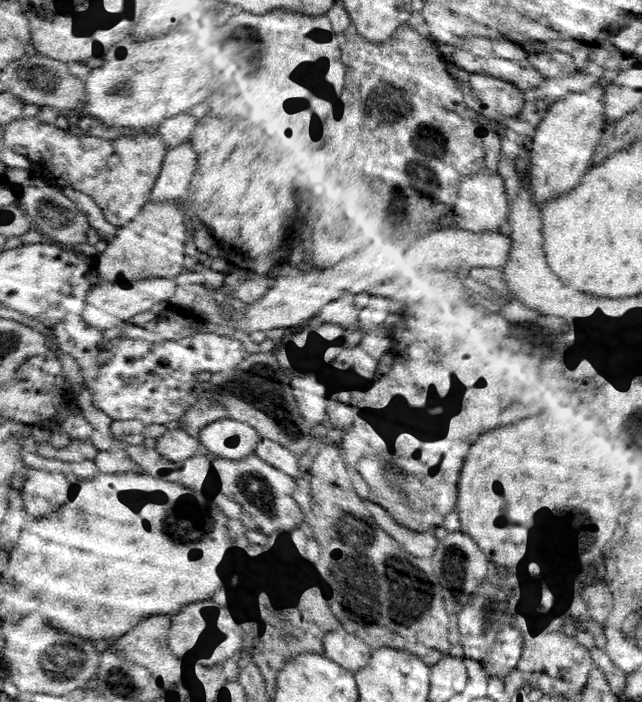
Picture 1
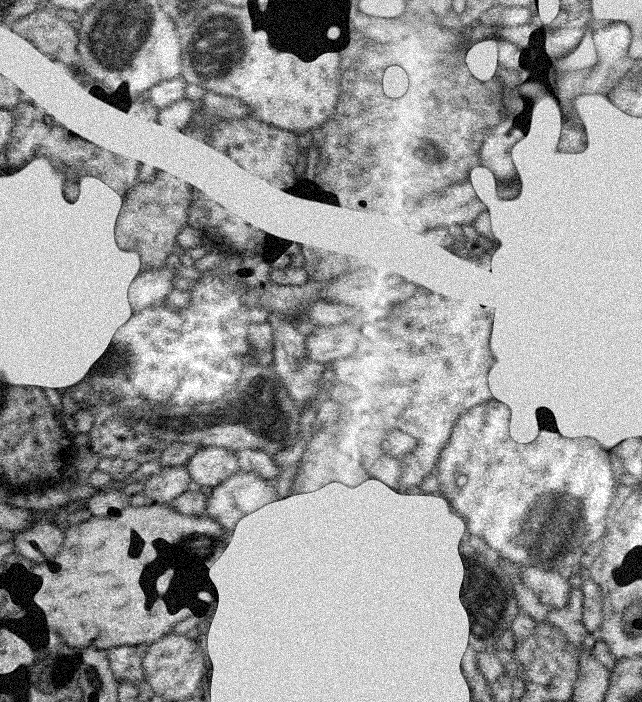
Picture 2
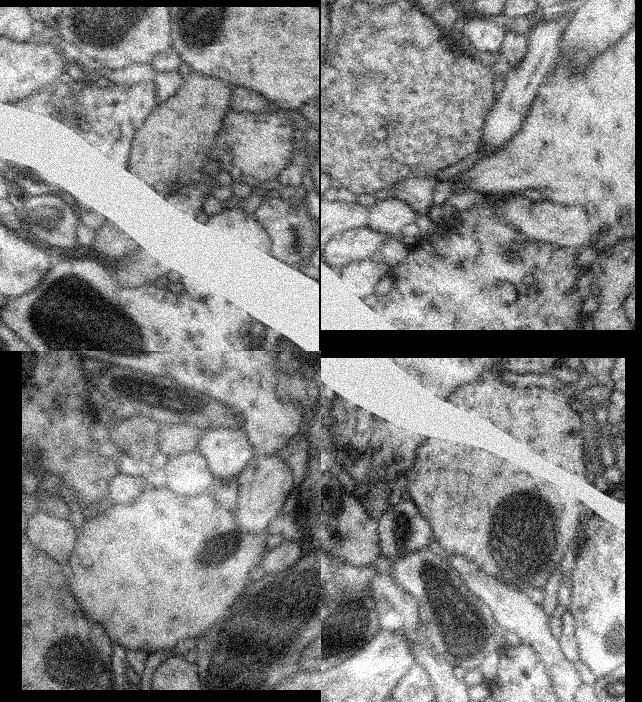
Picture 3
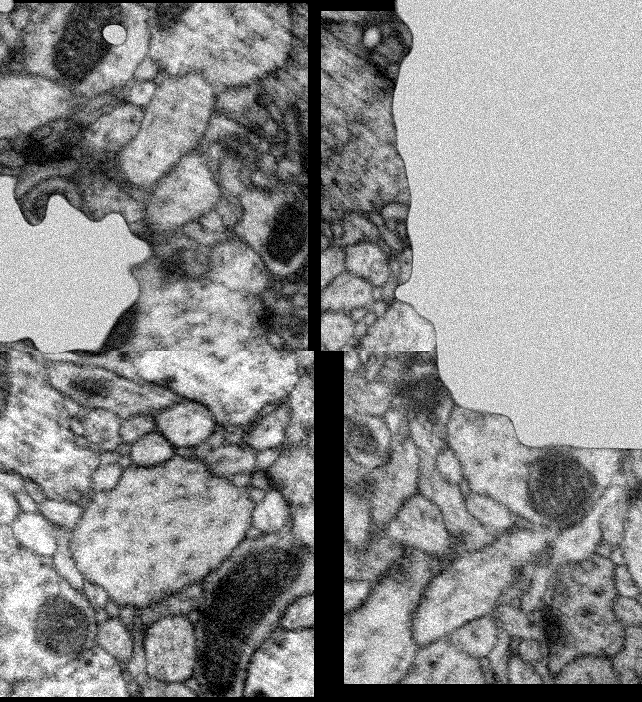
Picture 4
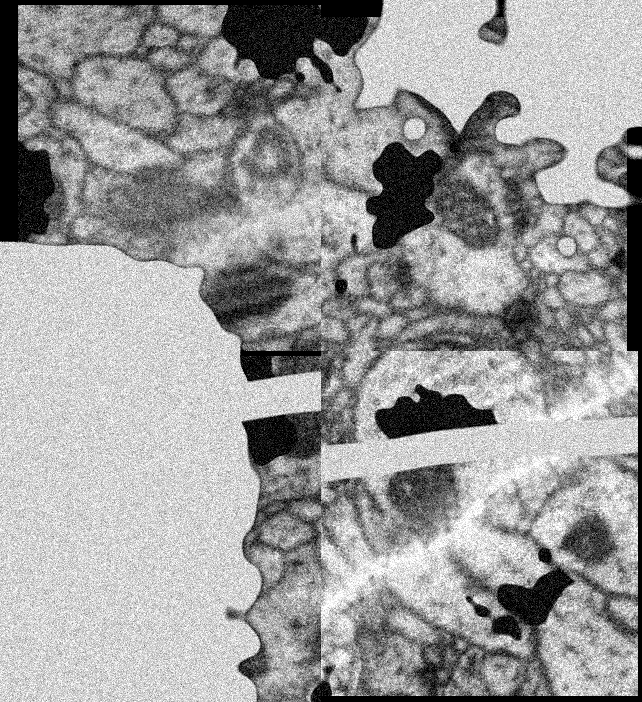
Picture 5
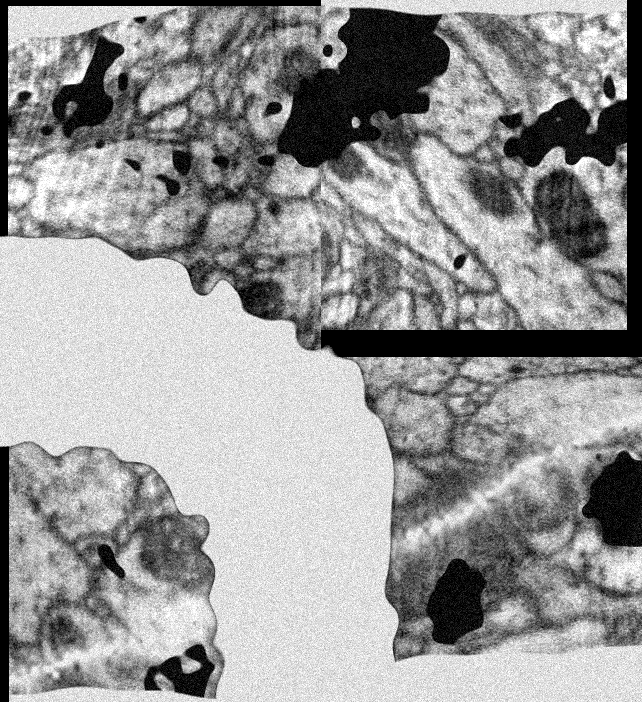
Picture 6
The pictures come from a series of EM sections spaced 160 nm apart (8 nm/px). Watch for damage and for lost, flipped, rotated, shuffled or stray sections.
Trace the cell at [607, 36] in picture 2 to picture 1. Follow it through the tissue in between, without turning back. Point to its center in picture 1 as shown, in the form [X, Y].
[568, 136]

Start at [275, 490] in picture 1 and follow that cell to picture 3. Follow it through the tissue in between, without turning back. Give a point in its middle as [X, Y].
[265, 485]

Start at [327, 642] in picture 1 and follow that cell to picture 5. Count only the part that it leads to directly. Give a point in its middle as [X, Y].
[629, 612]

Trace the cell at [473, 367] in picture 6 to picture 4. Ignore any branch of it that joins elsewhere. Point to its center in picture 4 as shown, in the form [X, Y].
[89, 37]

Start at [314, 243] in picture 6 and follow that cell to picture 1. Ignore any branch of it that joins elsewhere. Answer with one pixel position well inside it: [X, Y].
[42, 492]

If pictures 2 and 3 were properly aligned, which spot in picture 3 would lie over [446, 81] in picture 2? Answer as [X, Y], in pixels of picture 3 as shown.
[444, 76]

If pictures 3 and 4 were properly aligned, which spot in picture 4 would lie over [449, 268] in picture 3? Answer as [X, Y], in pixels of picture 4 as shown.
[413, 326]

